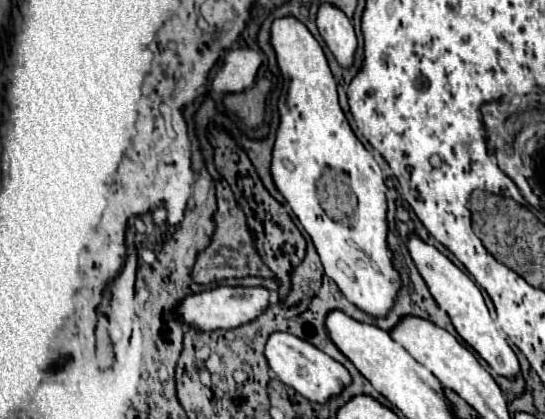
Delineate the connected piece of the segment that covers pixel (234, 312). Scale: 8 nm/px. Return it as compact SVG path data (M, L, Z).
M218 286L218 288L212 288L212 290L204 290L200 294L190 294L186 296L176 308L174 308L174 314L176 318L182 322L182 324L188 324L188 326L194 326L202 332L208 332L208 330L218 330L218 328L224 328L224 330L230 330L230 328L238 328L250 320L254 320L264 308L266 308L266 302L268 302L268 290L266 288L232 288L232 286Z

